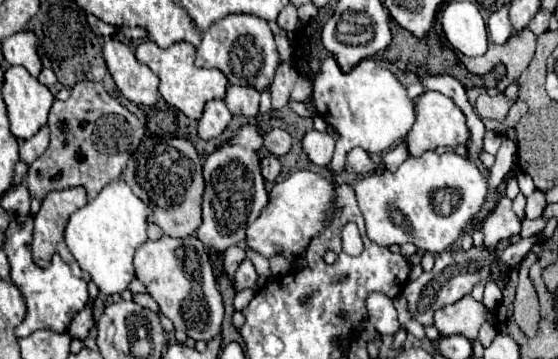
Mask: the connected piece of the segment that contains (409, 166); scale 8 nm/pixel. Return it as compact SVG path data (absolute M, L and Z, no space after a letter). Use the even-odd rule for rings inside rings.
M426 151L420 157L408 157L396 171L374 171L354 185L356 201L366 221L366 235L374 243L382 247L414 243L420 251L430 253L442 253L456 243L470 219L478 213L486 189L486 179L478 171L478 167L466 157L456 155L454 151L446 151L442 155L436 151ZM436 189L452 189L452 193L460 197L450 215L438 215L434 211L430 193ZM396 211L408 221L408 225L394 221L392 215Z

